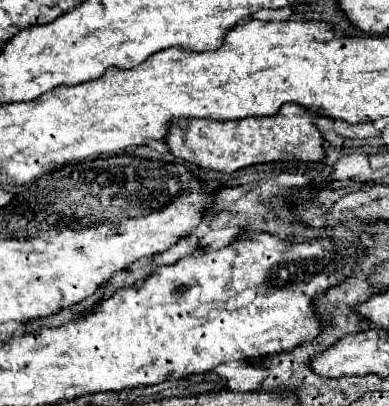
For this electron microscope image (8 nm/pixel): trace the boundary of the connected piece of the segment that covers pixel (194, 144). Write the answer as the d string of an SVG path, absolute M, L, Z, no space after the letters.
M288 103L272 117L246 117L240 121L178 119L168 127L166 145L174 157L222 173L234 173L242 167L270 161L318 161L324 157L324 149L314 117L304 107Z

